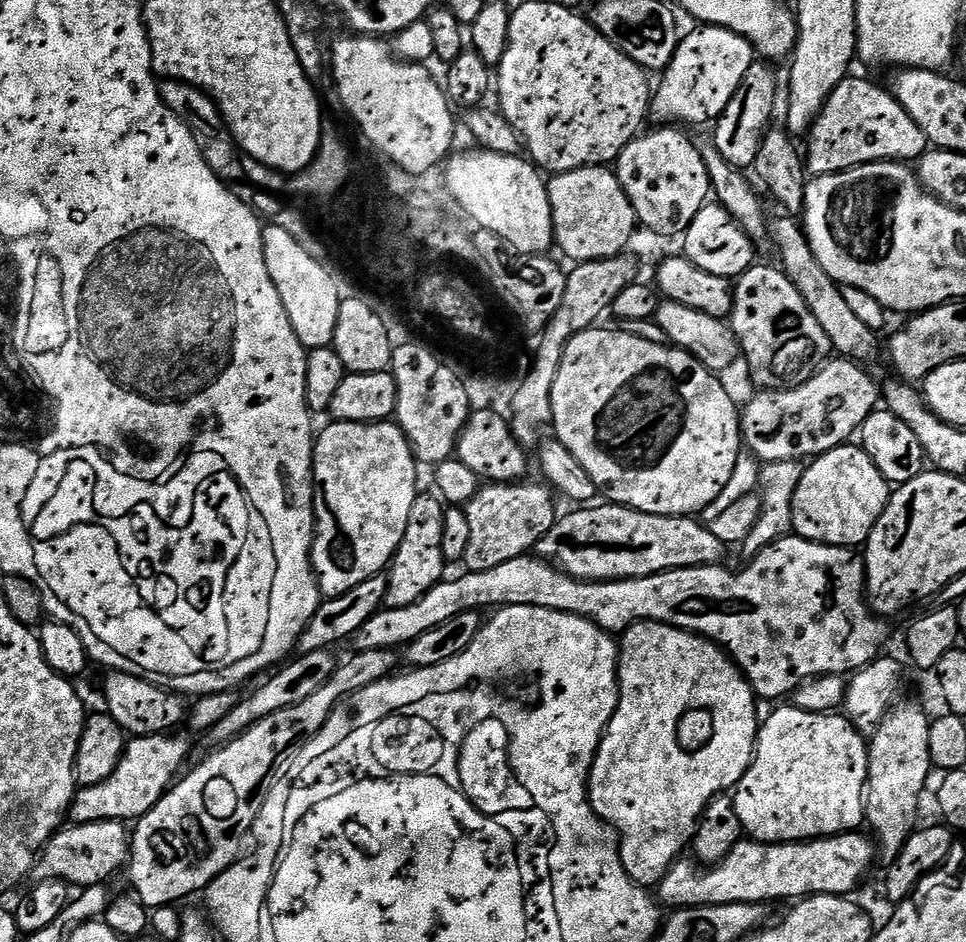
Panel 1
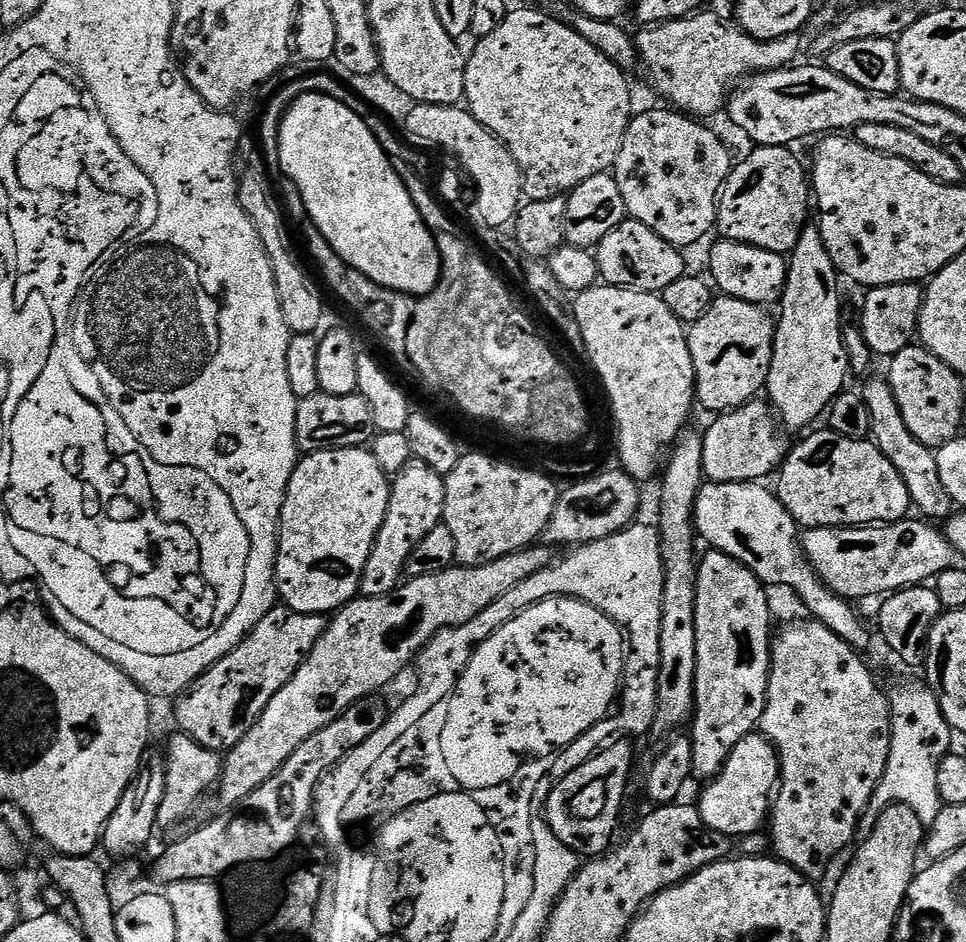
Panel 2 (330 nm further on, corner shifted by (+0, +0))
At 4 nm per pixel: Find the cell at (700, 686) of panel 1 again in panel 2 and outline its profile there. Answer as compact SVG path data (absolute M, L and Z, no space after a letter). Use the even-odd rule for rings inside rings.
M628 742L609 744L603 752L590 758L578 770L566 774L556 784L544 806L544 819L552 833L565 846L584 858L595 858L609 851L608 843L616 832L620 820L620 807L624 804L624 791L628 788L628 775L632 772L632 748Z

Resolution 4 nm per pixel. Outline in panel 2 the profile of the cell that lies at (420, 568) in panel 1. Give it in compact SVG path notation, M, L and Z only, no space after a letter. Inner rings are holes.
M412 459L391 481L392 493L386 506L386 518L376 535L370 558L366 558L366 570L362 570L359 595L366 598L382 598L396 591L405 579L410 554L444 519L446 486L444 476L428 468L426 462Z

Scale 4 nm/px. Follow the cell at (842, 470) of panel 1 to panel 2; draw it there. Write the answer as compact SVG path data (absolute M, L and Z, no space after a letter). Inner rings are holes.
M813 431L808 434L813 436L806 437L793 452L791 449L778 472L778 495L797 525L805 529L879 526L895 524L913 511L902 474L876 443L823 431Z

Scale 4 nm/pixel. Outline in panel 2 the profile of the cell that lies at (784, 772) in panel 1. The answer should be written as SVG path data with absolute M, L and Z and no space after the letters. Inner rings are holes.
M763 734L742 738L726 758L722 770L703 785L698 807L702 822L710 830L729 838L761 831L770 816L770 801L780 783L780 757L771 740ZM764 824L764 825L763 825Z

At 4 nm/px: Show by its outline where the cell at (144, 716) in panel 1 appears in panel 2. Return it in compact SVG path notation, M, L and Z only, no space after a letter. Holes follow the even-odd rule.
M277 606L264 613L262 622L233 651L217 664L211 664L195 682L175 697L176 724L189 736L212 752L227 753L254 726L266 706L302 666L323 634L326 620L311 612L294 612L287 606Z

